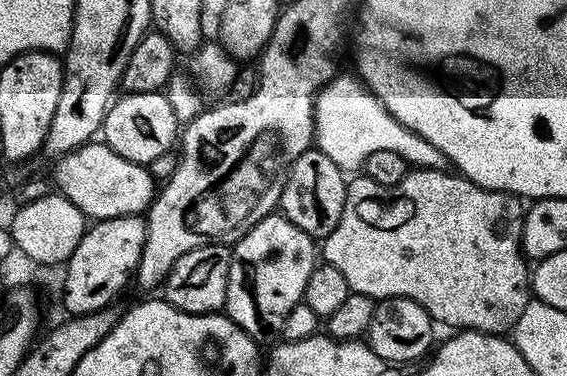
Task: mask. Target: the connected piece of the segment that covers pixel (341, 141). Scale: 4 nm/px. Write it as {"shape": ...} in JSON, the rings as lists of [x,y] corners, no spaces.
{"shape":[[[351,71],[335,75],[318,91],[313,107],[313,132],[316,150],[325,153],[346,173],[360,172],[368,157],[384,150],[398,154],[417,169],[446,171],[451,165],[441,150],[391,117],[390,111]]]}

